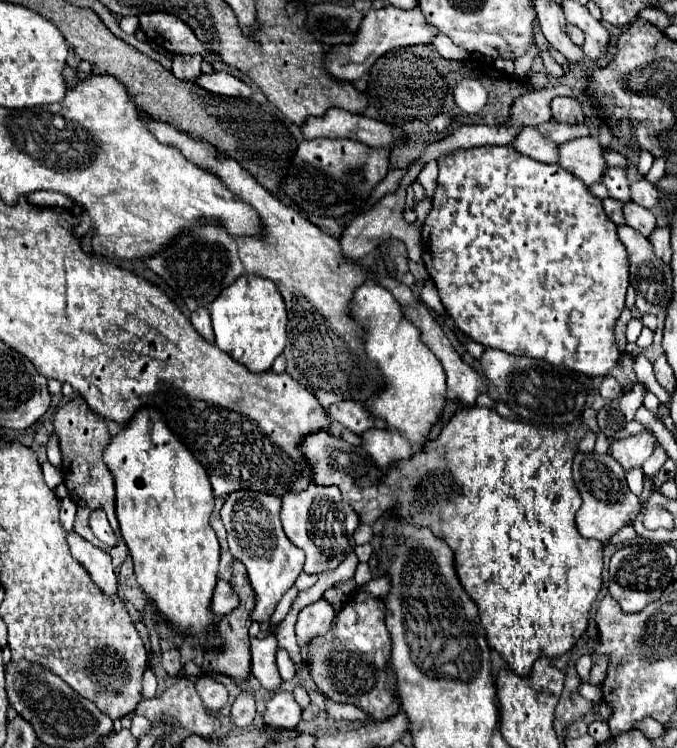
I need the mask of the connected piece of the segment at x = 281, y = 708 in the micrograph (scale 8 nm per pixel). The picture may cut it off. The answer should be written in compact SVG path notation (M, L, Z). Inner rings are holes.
M278 691L268 701L268 707L264 713L264 727L290 731L300 723L300 715L302 715L302 709L298 709L298 703L294 701L292 693Z

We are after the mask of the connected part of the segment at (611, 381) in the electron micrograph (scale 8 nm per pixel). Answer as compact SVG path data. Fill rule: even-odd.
M610 375L602 381L600 389L602 389L602 397L618 397L618 395L622 393L620 383L618 383L614 377L610 377Z

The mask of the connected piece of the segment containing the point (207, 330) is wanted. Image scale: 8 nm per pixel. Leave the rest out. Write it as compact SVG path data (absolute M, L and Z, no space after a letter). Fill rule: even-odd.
M198 307L196 311L190 313L190 321L196 327L196 331L206 337L208 341L214 341L214 333L212 333L212 323L210 323L210 313L206 307Z

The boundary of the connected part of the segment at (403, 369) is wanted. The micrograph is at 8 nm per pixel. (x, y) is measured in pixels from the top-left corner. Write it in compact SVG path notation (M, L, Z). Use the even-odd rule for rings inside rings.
M366 281L350 303L350 315L366 329L366 355L378 363L382 377L386 381L384 391L368 401L368 409L388 423L388 429L368 429L364 439L364 449L374 457L376 465L386 469L392 461L408 459L424 445L424 437L438 419L438 411L444 405L446 391L446 373L442 363L434 353L420 341L418 329L402 317L400 305L394 301L392 293Z

